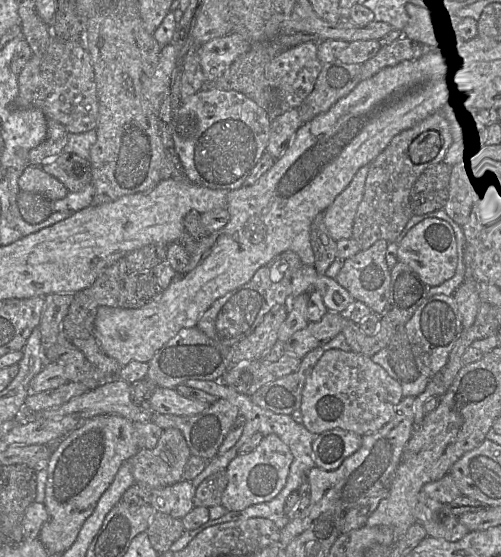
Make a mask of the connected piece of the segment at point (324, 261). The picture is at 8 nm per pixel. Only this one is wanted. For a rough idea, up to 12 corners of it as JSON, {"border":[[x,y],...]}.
{"border":[[323,212],[311,224],[314,268],[324,274],[337,259],[337,246]]}

